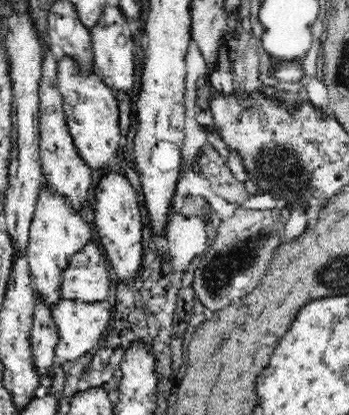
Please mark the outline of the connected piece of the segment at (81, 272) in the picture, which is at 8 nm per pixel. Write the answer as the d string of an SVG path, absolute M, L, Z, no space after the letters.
M90 241L62 272L59 298L97 303L108 298L108 262L100 245Z

